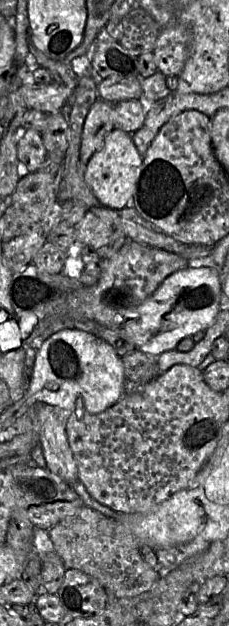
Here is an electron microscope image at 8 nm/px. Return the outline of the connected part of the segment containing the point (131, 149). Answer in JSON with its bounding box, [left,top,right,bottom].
[84,128,144,210]

